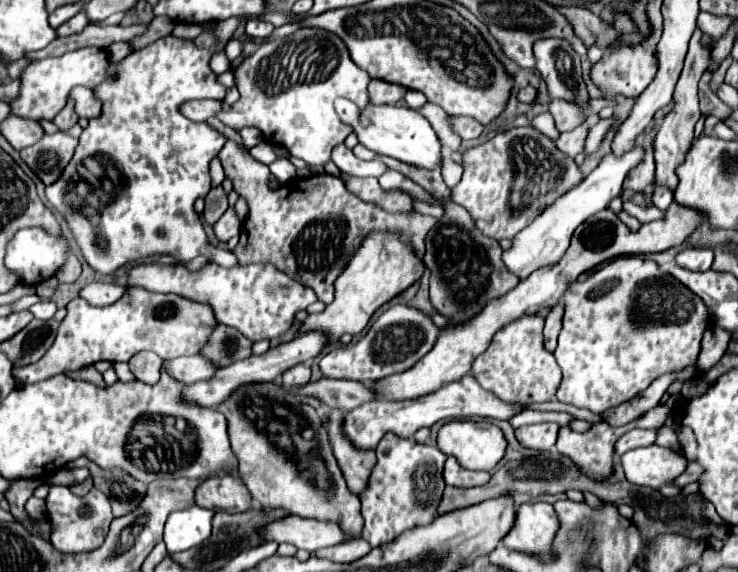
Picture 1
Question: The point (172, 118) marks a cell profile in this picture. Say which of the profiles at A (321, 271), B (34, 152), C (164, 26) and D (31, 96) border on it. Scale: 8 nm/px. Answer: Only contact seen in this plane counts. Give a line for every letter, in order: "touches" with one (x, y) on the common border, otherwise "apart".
A: touches (222, 147)
B: touches (66, 165)
C: touches (151, 42)
D: touches (104, 76)

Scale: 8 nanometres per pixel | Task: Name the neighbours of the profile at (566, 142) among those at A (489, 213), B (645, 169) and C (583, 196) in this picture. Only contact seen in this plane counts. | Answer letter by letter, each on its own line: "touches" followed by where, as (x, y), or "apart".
A: touches (562, 152)
B: apart
C: apart

